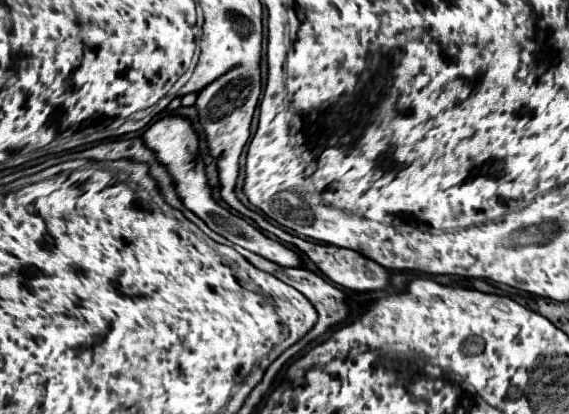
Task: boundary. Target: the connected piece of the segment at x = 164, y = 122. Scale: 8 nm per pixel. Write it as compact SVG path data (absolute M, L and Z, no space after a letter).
M163 117L159 121L155 121L143 135L143 141L147 145L147 149L151 149L157 157L159 163L163 163L163 167L167 167L167 173L171 175L171 179L175 179L175 189L179 199L183 201L183 205L193 211L199 219L205 221L205 225L209 229L213 229L215 233L223 235L225 239L229 239L235 245L241 245L261 257L267 257L283 267L301 267L299 257L287 249L285 245L281 245L275 239L269 239L267 235L263 235L257 227L249 225L243 217L227 211L225 207L217 205L211 197L211 189L207 185L207 177L205 177L205 165L199 157L199 139L191 127L191 123L183 117Z

